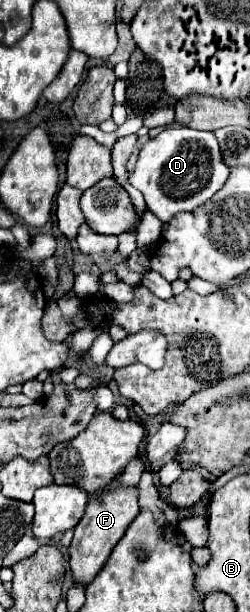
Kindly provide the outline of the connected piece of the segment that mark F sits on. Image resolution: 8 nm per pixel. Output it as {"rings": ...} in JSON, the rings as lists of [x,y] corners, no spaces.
{"rings":[[[115,485],[113,489],[103,489],[99,497],[93,497],[87,507],[83,519],[75,527],[75,537],[69,545],[69,565],[73,571],[75,581],[89,583],[107,563],[113,547],[119,543],[119,539],[125,535],[127,527],[133,523],[133,519],[139,513],[139,489],[135,485]]]}

